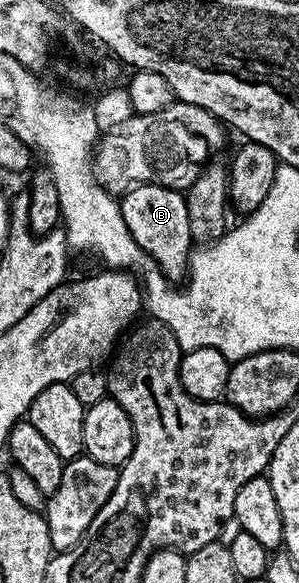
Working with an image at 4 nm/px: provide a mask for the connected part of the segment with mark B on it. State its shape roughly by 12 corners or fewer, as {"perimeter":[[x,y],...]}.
{"perimeter":[[144,183],[120,206],[136,245],[167,280],[192,254],[185,194]]}

